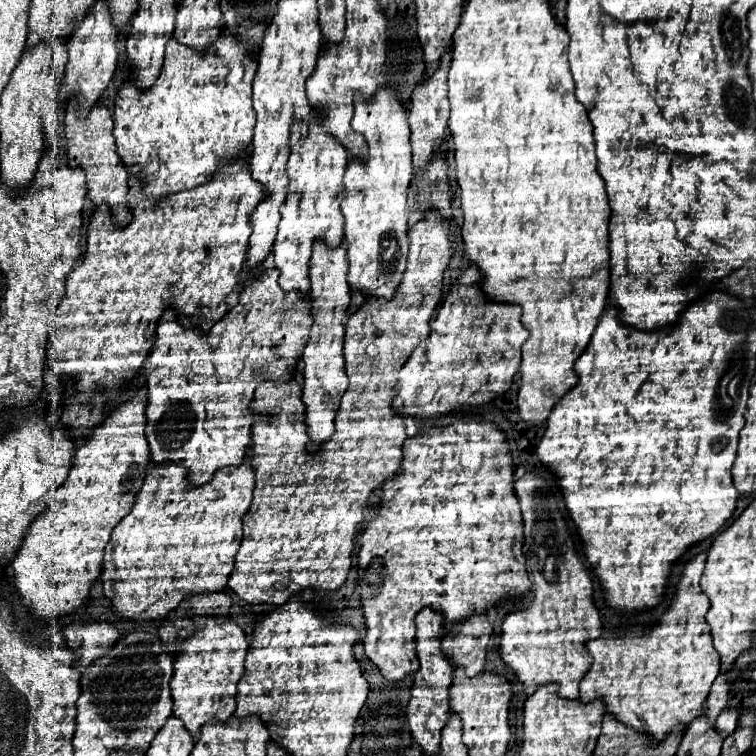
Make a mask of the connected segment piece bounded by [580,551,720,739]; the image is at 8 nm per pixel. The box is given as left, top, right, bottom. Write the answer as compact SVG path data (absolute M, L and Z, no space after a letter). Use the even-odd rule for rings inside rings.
M708 551L682 563L680 581L658 623L646 631L612 631L598 639L586 641L592 665L580 681L582 701L602 697L606 711L614 713L622 723L662 739L678 723L688 725L702 715L712 681L720 673L720 657L712 645L710 625L704 615L710 607L698 581L704 571Z

